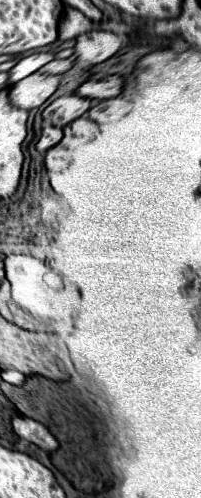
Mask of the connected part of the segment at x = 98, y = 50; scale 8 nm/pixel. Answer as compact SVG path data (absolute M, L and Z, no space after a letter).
M93 29L89 33L83 33L75 39L75 57L77 63L89 67L103 63L111 55L115 55L121 47L121 39L113 31L103 31L103 29Z

